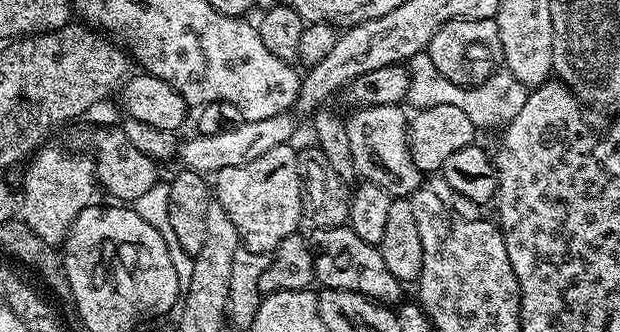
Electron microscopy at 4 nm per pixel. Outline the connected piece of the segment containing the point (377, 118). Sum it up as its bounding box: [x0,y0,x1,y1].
[346,106,422,198]

